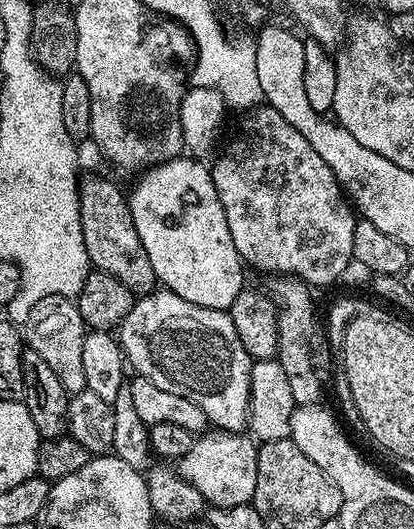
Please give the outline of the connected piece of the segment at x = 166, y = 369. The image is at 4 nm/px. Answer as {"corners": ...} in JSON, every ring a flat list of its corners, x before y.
{"corners":[[158,287,151,293,138,296,123,322,123,356,138,377,146,377,155,387,171,391,183,399,191,399,205,413,210,426,227,433,241,433,249,423,249,396,254,358,241,342,239,331,229,311,199,307,187,303,170,289]]}

